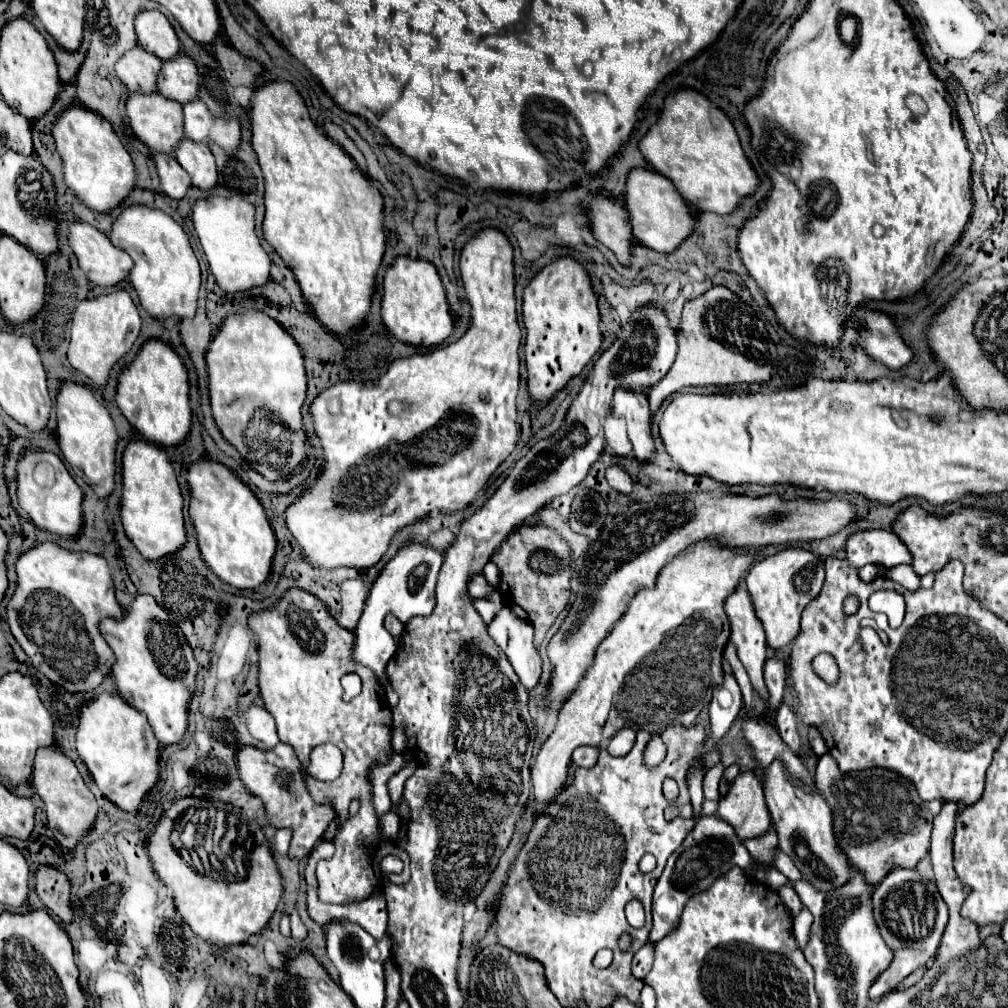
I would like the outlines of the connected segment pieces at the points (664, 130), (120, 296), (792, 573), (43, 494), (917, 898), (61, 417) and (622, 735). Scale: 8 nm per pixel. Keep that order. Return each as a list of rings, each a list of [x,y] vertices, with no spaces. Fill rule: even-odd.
[[[691,88],[667,96],[659,122],[651,126],[639,148],[651,168],[669,178],[681,196],[701,212],[727,216],[741,206],[743,198],[753,196],[761,182],[727,114],[705,94]]]
[[[117,290],[107,296],[81,300],[71,326],[71,342],[67,350],[69,364],[85,374],[93,384],[105,386],[111,374],[111,368],[131,350],[141,330],[141,318],[137,306],[125,290]]]
[[[803,548],[781,550],[773,556],[763,558],[759,564],[751,566],[751,570],[745,576],[745,584],[753,608],[757,612],[757,618],[765,628],[765,640],[769,648],[779,650],[795,640],[795,636],[799,634],[801,612],[813,598],[819,596],[823,580],[825,580],[823,562]]]
[[[29,450],[17,462],[17,498],[39,530],[49,530],[57,536],[75,536],[81,530],[81,488],[65,468],[59,456],[43,450]]]
[[[897,868],[879,886],[875,886],[873,914],[881,930],[881,936],[885,938],[885,942],[889,942],[889,948],[893,948],[895,952],[895,958],[889,964],[889,968],[879,976],[879,980],[875,980],[873,988],[869,988],[869,998],[877,1002],[879,998],[895,990],[905,976],[925,966],[927,960],[935,956],[947,924],[947,904],[943,902],[935,882],[923,878],[917,870]]]
[[[65,382],[61,384],[57,396],[57,438],[59,448],[73,470],[79,470],[97,498],[107,498],[115,490],[115,448],[117,448],[117,430],[103,404],[99,404],[91,390],[85,386]]]
[[[621,728],[621,732],[617,732],[617,736],[613,736],[613,740],[609,742],[607,750],[611,756],[625,756],[633,748],[633,740],[635,740],[635,730]]]

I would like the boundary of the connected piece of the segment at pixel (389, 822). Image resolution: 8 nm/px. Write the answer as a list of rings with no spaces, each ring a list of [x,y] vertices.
[[[387,812],[385,816],[381,816],[381,832],[385,832],[389,838],[397,838],[397,832],[399,832],[399,818],[397,814]]]

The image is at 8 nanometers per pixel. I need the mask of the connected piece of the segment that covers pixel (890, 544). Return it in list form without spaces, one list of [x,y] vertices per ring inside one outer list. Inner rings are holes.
[[[865,530],[853,534],[845,544],[847,560],[861,568],[865,564],[881,564],[893,568],[899,564],[911,564],[911,552],[891,530]]]

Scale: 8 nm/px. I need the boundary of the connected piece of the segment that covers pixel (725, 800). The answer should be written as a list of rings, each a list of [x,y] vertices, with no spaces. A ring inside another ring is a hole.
[[[753,770],[735,778],[729,792],[719,800],[719,816],[735,828],[741,840],[763,836],[771,830],[763,784]]]

